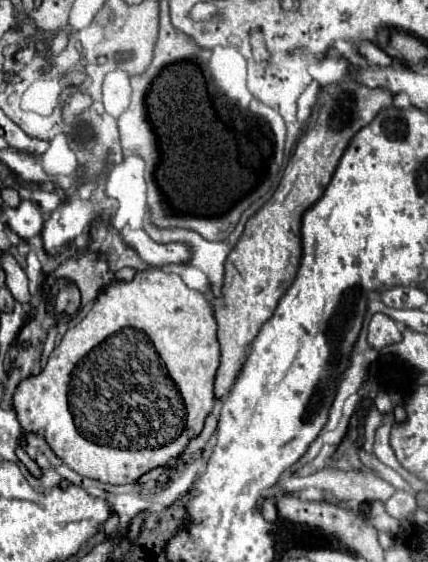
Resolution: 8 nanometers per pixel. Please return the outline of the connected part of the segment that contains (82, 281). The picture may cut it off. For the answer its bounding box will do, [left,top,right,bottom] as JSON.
[48,249,114,305]

